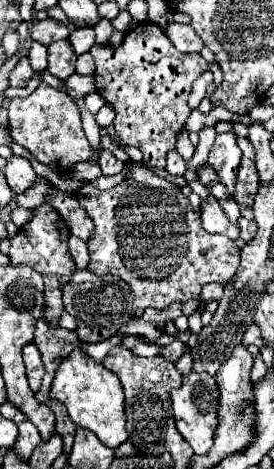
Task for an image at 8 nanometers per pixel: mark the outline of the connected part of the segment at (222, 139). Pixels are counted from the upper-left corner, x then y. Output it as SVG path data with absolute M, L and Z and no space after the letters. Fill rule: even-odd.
M232 132L218 134L208 154L208 164L220 174L220 182L226 184L230 196L234 194L234 182L236 182L236 172L240 166L240 156L242 156L242 150L238 148L236 134Z

